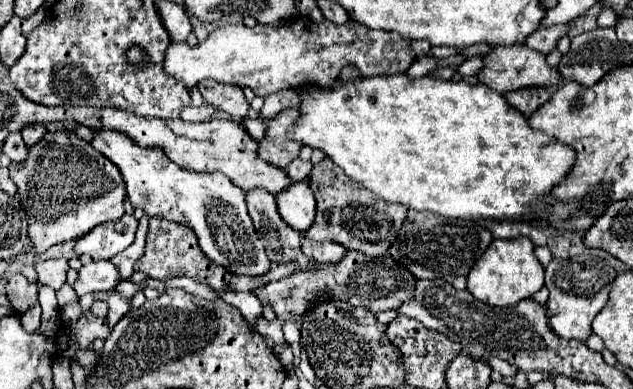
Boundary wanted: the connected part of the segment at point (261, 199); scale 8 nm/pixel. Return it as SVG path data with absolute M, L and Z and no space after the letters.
M251 189L245 193L245 201L255 231L275 265L289 263L289 259L295 261L301 271L307 265L313 265L313 261L309 261L299 251L299 233L281 219L281 215L277 213L275 197L271 193L267 193L265 189Z

